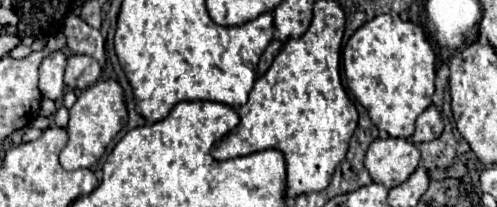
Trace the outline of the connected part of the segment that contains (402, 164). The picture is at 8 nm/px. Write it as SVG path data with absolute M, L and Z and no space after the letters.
M378 138L374 140L364 158L364 166L372 180L394 188L408 180L420 162L420 152L408 138Z

